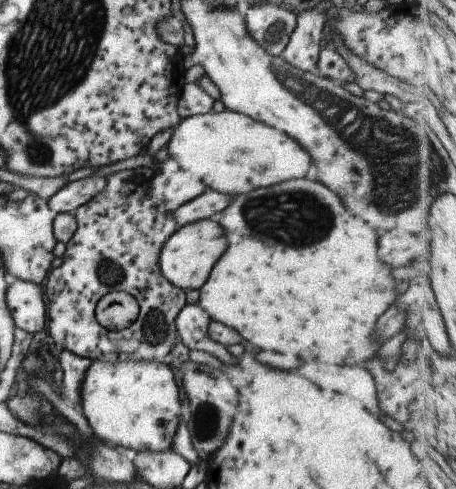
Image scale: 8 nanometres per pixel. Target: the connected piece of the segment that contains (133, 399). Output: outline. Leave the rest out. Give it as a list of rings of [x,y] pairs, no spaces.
[[[156,361],[92,362],[80,386],[82,404],[94,436],[104,444],[130,448],[132,455],[168,450],[181,413],[178,382],[166,364]]]

